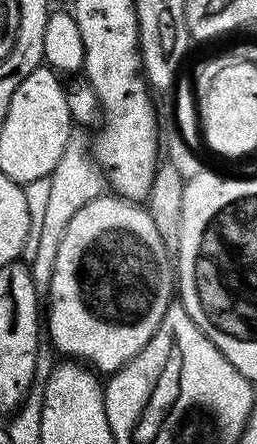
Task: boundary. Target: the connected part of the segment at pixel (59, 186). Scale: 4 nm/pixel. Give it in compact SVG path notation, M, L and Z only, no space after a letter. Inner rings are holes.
M75 127L71 130L71 135L66 141L65 151L57 167L51 172L50 197L46 206L46 216L42 225L40 247L36 254L35 261L30 264L31 274L33 275L34 289L41 299L48 298L51 294L53 264L56 262L57 250L61 239L64 238L65 231L68 230L69 223L73 216L81 207L92 201L93 198L102 196L106 188L106 174L92 157L91 137L88 130L83 127Z

